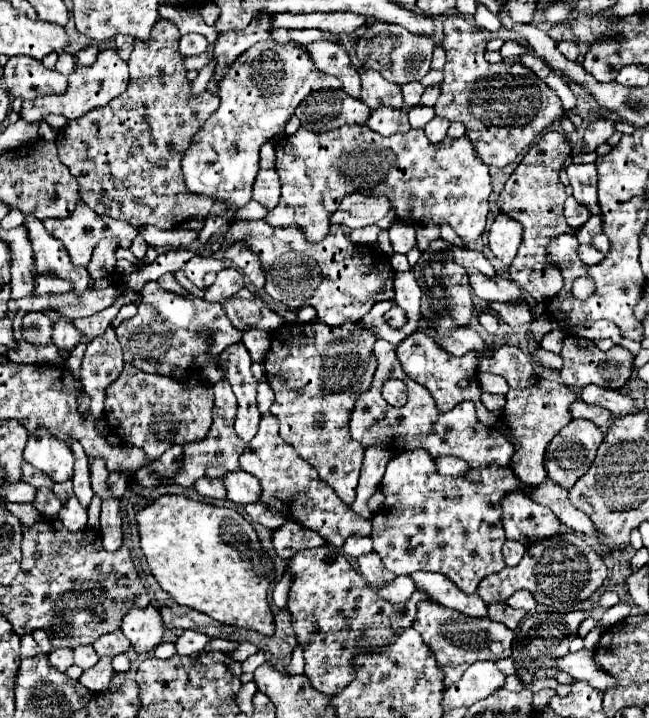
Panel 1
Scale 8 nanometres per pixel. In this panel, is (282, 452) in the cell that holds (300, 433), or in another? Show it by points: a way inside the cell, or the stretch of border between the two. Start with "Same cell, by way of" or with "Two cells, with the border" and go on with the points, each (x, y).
Two cells, with the border (270, 413), (279, 421), (279, 434), (281, 438), (287, 444), (293, 446), (297, 454), (303, 460), (309, 462), (311, 466), (314, 466), (318, 473)

